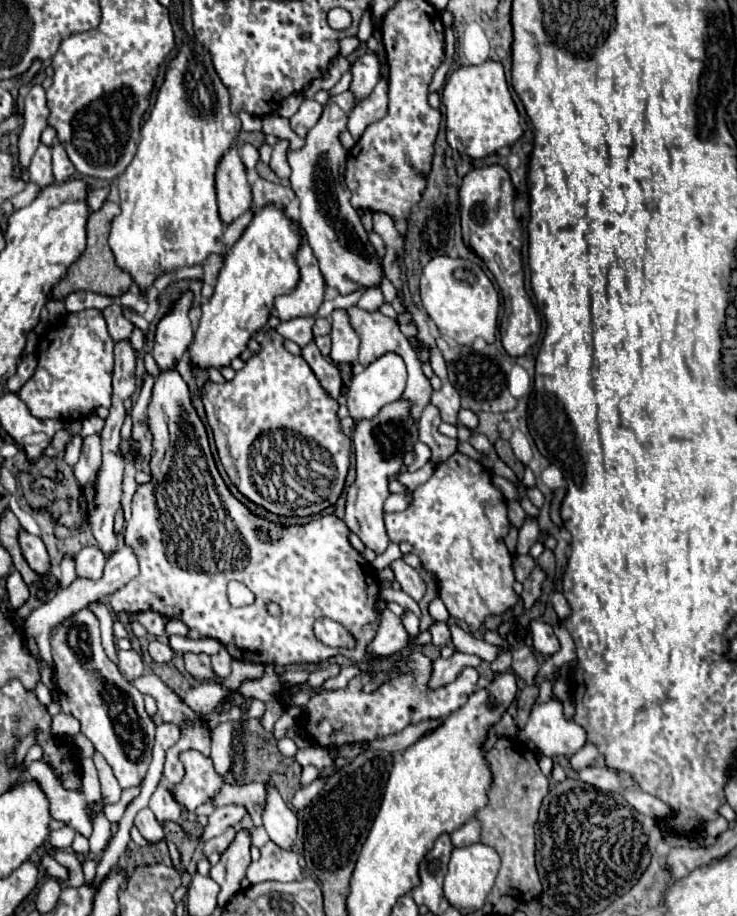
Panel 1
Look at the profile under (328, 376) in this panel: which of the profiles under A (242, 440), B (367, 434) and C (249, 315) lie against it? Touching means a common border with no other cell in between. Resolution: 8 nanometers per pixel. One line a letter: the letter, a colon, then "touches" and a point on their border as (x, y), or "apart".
A: touches (317, 377)
B: apart
C: apart

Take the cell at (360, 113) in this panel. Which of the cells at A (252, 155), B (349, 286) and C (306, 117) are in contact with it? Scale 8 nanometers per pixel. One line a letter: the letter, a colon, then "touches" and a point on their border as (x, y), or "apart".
A: apart
B: touches (350, 113)
C: apart

